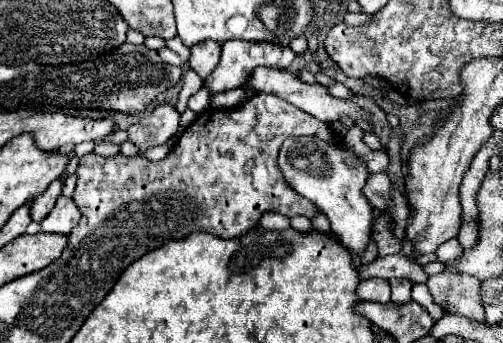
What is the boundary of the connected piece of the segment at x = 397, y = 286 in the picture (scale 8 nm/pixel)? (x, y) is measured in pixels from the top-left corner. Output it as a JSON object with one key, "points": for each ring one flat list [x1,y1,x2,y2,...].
{"points":[[408,278,390,279,391,300,396,304,405,304,411,301,412,286,414,286,414,282]]}

